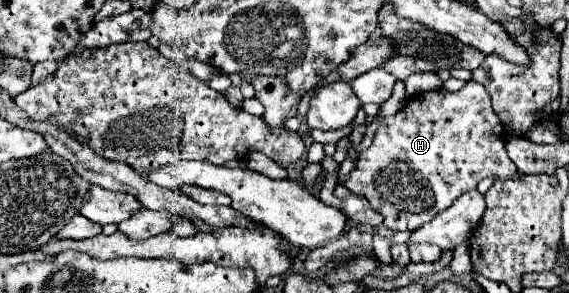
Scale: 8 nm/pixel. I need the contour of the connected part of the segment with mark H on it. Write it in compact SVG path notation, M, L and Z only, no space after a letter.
M471 80L457 92L445 88L413 96L403 110L385 116L373 144L359 154L347 188L369 200L391 230L415 230L459 196L477 188L483 178L515 178L515 162L505 150L507 132L493 114L487 90Z

